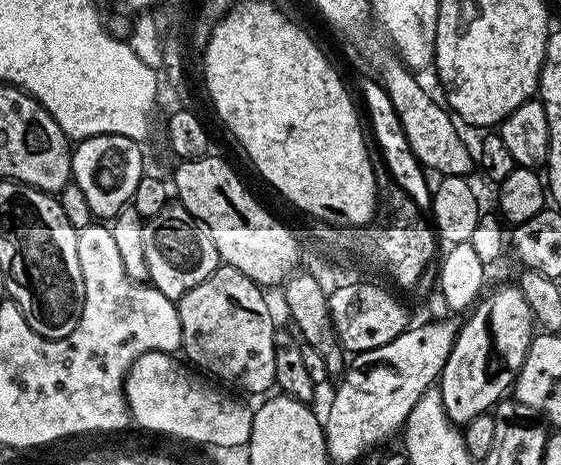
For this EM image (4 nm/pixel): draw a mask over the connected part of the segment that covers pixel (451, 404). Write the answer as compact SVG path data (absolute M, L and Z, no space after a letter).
M519 284L504 285L489 292L467 314L468 322L461 324L459 333L456 334L456 342L442 367L438 378L438 388L442 405L449 419L457 427L463 427L470 423L478 415L495 410L495 405L504 397L504 392L511 390L516 383L516 377L520 374L522 363L526 359L526 351L530 347L534 336L534 322L530 303L526 303L526 295L522 295Z

